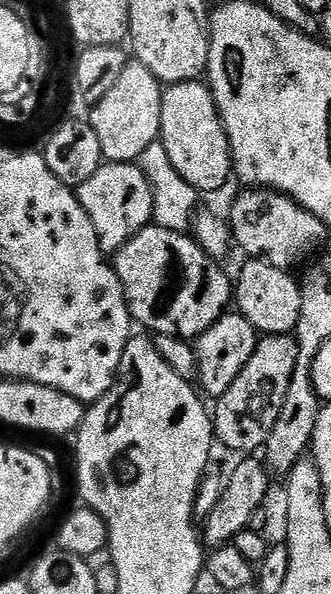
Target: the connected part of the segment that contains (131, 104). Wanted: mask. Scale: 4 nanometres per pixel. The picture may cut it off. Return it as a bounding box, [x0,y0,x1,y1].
[87,60,163,163]

